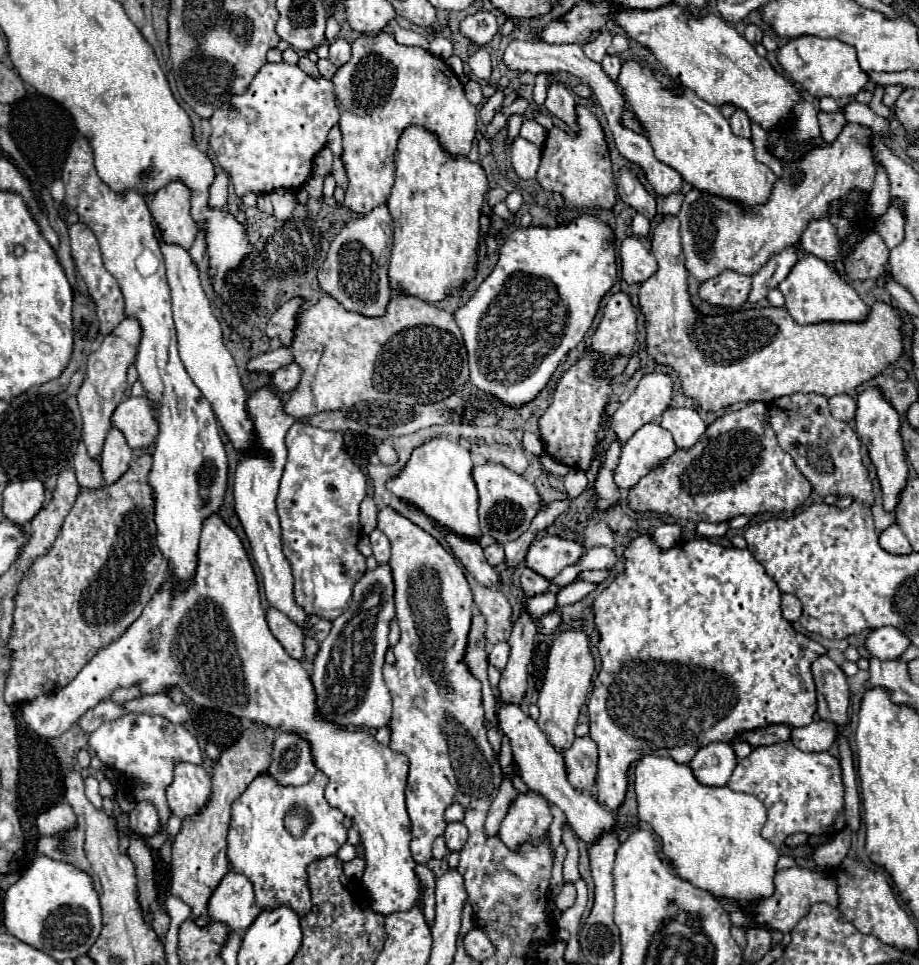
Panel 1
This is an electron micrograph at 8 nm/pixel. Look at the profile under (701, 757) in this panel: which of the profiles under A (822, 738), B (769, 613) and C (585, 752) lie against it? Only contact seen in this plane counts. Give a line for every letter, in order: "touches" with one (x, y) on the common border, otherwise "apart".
A: apart
B: touches (706, 745)
C: apart

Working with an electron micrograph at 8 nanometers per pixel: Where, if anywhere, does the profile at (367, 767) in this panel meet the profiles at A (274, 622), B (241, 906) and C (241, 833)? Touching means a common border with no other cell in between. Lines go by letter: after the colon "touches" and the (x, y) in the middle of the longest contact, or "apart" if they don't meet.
A: touches (279, 641)
B: apart
C: touches (326, 798)

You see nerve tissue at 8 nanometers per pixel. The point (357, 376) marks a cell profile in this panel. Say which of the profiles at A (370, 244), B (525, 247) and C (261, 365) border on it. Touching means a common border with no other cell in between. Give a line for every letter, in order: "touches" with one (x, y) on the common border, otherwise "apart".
A: touches (356, 312)
B: touches (464, 347)
C: touches (291, 353)

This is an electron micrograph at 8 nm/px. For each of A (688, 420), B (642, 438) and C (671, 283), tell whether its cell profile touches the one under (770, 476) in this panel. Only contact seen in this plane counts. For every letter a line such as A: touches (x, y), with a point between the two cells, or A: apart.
A: touches (696, 442)
B: touches (652, 470)
C: touches (756, 401)

